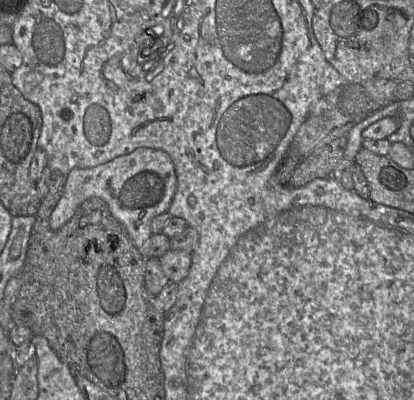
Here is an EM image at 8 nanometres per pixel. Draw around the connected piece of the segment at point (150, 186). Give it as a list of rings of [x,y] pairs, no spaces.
[[[143,147],[93,168],[74,168],[66,175],[64,191],[51,216],[50,227],[59,230],[89,199],[101,199],[107,210],[125,225],[136,248],[144,252],[152,236],[152,220],[168,212],[177,189],[177,176],[170,155],[161,149]]]

